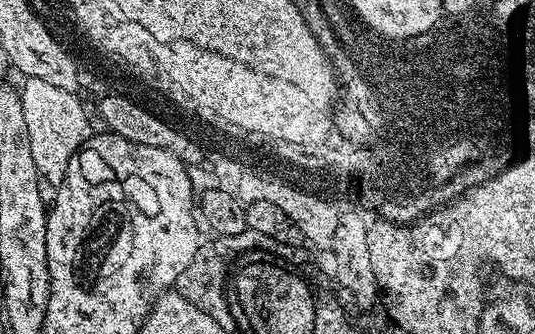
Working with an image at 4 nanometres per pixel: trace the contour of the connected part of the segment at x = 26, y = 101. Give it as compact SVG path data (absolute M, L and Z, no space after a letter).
M26 78L20 86L22 111L28 124L28 144L32 144L32 160L36 160L36 168L43 183L57 188L64 180L68 160L91 137L90 118L82 107L77 93L56 88L56 84L41 82L35 78Z

